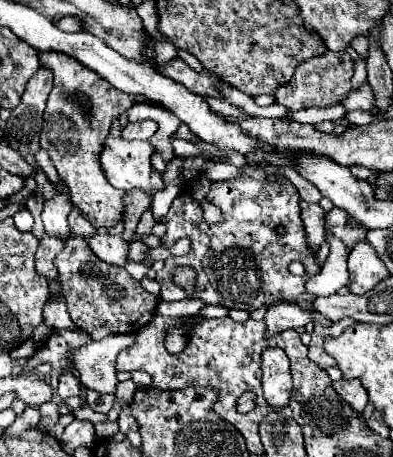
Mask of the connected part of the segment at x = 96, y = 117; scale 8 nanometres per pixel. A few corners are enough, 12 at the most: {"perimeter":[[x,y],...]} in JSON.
{"perimeter":[[59,51],[41,147],[93,225],[123,217],[99,165],[111,121],[143,95]]}

